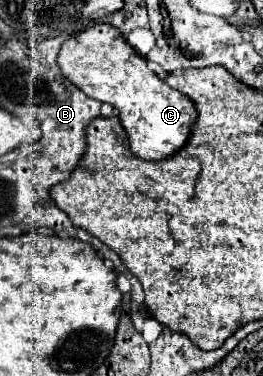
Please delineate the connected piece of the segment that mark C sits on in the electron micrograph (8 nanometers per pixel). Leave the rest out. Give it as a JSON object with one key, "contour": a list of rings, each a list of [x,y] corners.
{"contour":[[[99,23],[77,35],[71,35],[59,49],[57,65],[63,73],[63,77],[67,77],[73,85],[77,85],[87,97],[97,99],[101,103],[109,103],[119,111],[121,125],[125,127],[125,131],[129,135],[129,147],[135,157],[159,161],[159,159],[173,155],[187,141],[189,129],[197,119],[195,107],[189,103],[189,99],[183,93],[171,89],[151,69],[147,69],[147,61],[123,39],[119,29]]]}

